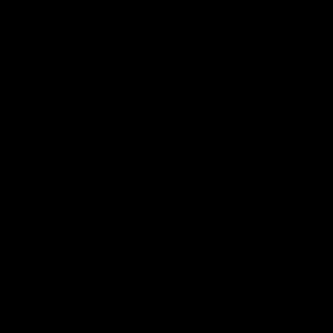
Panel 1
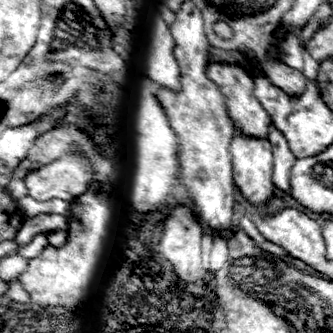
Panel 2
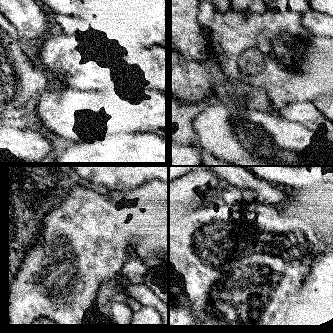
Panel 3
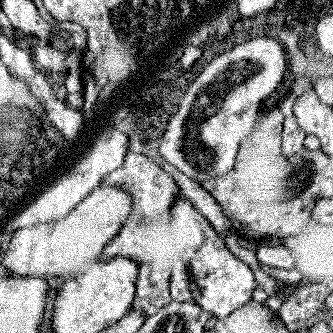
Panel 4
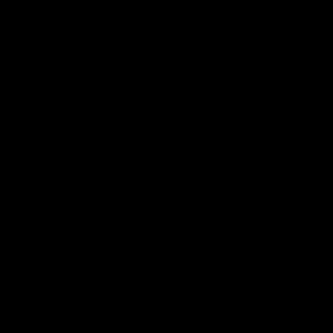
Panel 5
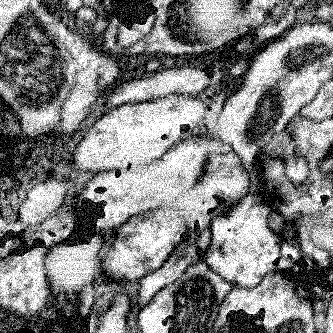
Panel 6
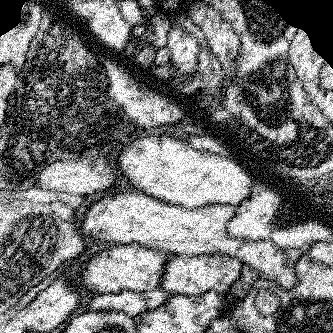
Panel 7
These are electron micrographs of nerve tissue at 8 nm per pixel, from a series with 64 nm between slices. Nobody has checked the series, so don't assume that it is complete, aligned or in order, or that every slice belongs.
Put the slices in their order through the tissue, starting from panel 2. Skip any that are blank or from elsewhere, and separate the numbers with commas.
2, 7, 3, 6, 4

